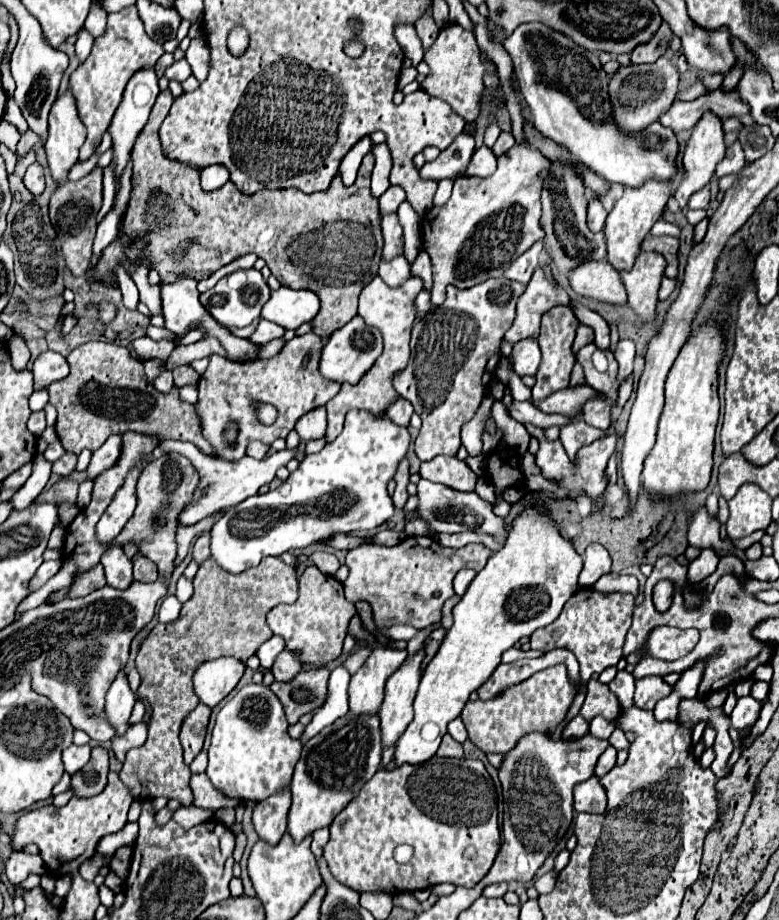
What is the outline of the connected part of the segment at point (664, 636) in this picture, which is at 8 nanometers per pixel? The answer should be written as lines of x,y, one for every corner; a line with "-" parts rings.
656,626
652,628
644,650
660,660
678,660
684,658
698,644
698,638
700,632
696,628
680,630
670,626

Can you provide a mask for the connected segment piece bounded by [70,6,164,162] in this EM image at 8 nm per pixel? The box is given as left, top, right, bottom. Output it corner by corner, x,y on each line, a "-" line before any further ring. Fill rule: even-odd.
128,6
116,14
108,14
106,32
94,40
92,52
86,58
86,62
80,64
70,76
70,92
76,98
80,120
88,130
88,138
80,148
82,162
88,160
100,146
102,134
110,126
110,120
118,108
118,102
122,100
124,86
134,74
134,70
154,66
156,58
160,58
162,54
164,54
162,44
158,44
146,34
136,6

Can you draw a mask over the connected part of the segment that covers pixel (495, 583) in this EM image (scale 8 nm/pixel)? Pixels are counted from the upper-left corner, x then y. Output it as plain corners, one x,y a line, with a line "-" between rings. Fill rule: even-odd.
538,504
526,506
524,512
518,514
518,518
512,522
512,528
504,546
488,558
488,564
476,574
466,594
460,598
460,602
452,610
454,624
450,630
446,630
446,636
436,656
430,660
430,664
426,666
422,674
420,688
414,700
414,720
408,724
406,732
396,744
394,760
398,766
422,764
436,754
440,740
446,734
448,722
460,716
470,694
476,692
492,676
492,672
500,664
502,652
512,648
522,636
532,636
532,632
536,632
542,626
552,624
560,616
568,598
578,590
580,572
582,572
582,556
572,548
568,540
560,536
554,522
546,514
540,512

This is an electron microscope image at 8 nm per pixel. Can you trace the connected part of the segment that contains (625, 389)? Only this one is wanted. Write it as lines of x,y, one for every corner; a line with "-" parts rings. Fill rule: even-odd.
630,376
630,378
626,379
620,384
620,387
618,389
618,398
616,400
616,406
618,406
618,408
622,408
622,406
626,404
631,396
632,391
633,376

